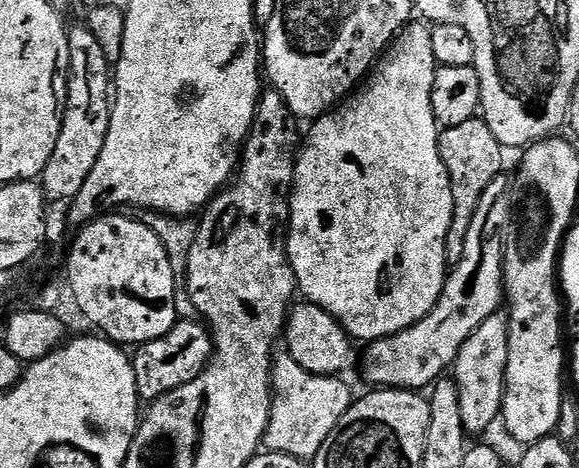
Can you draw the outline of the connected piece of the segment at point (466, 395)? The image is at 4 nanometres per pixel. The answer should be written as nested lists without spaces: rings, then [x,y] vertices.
[[[495,312],[478,326],[458,351],[453,380],[458,387],[459,410],[466,434],[477,435],[500,418],[508,365],[508,316]]]

